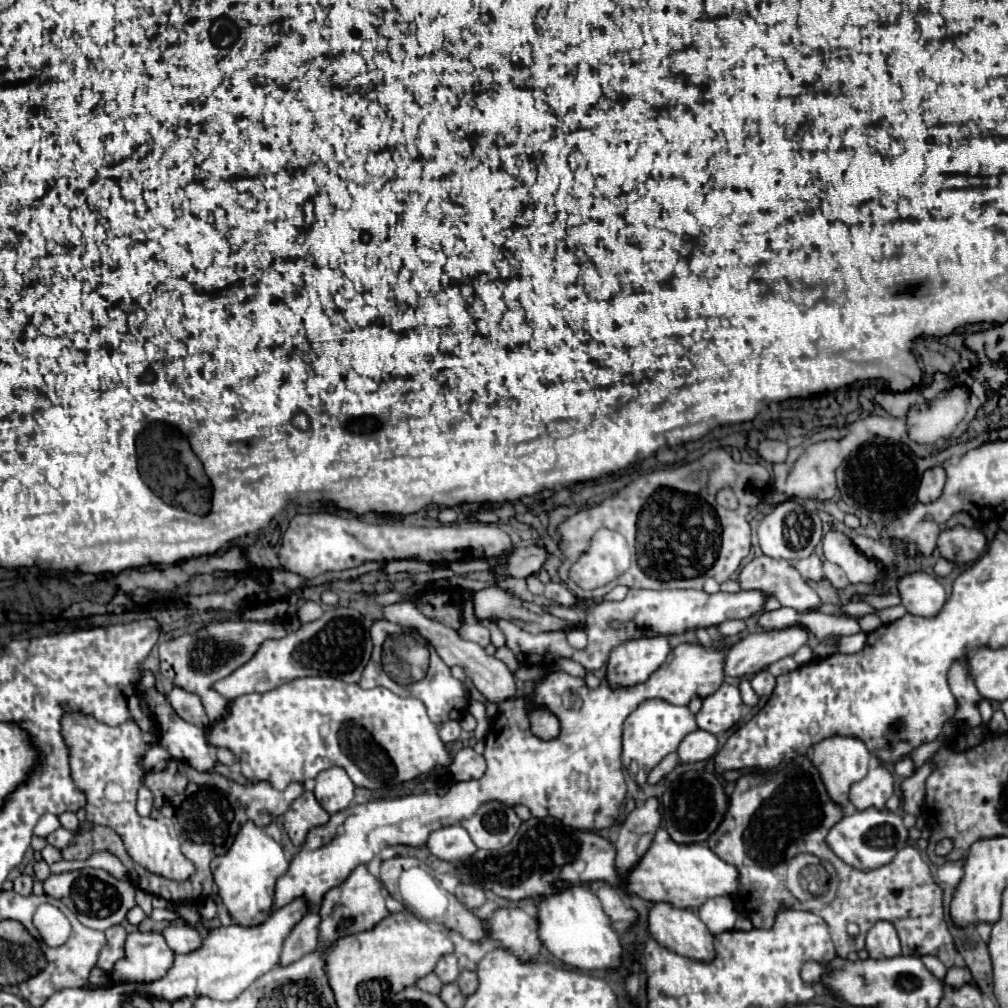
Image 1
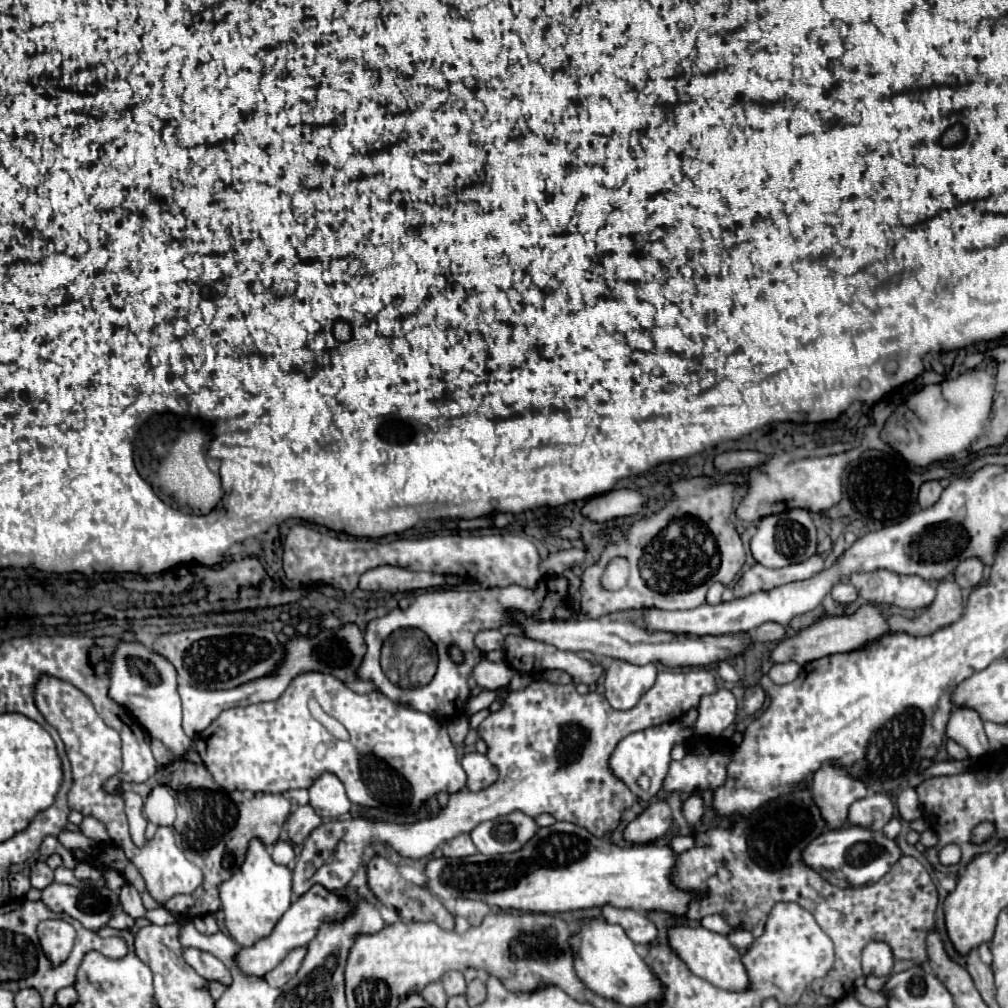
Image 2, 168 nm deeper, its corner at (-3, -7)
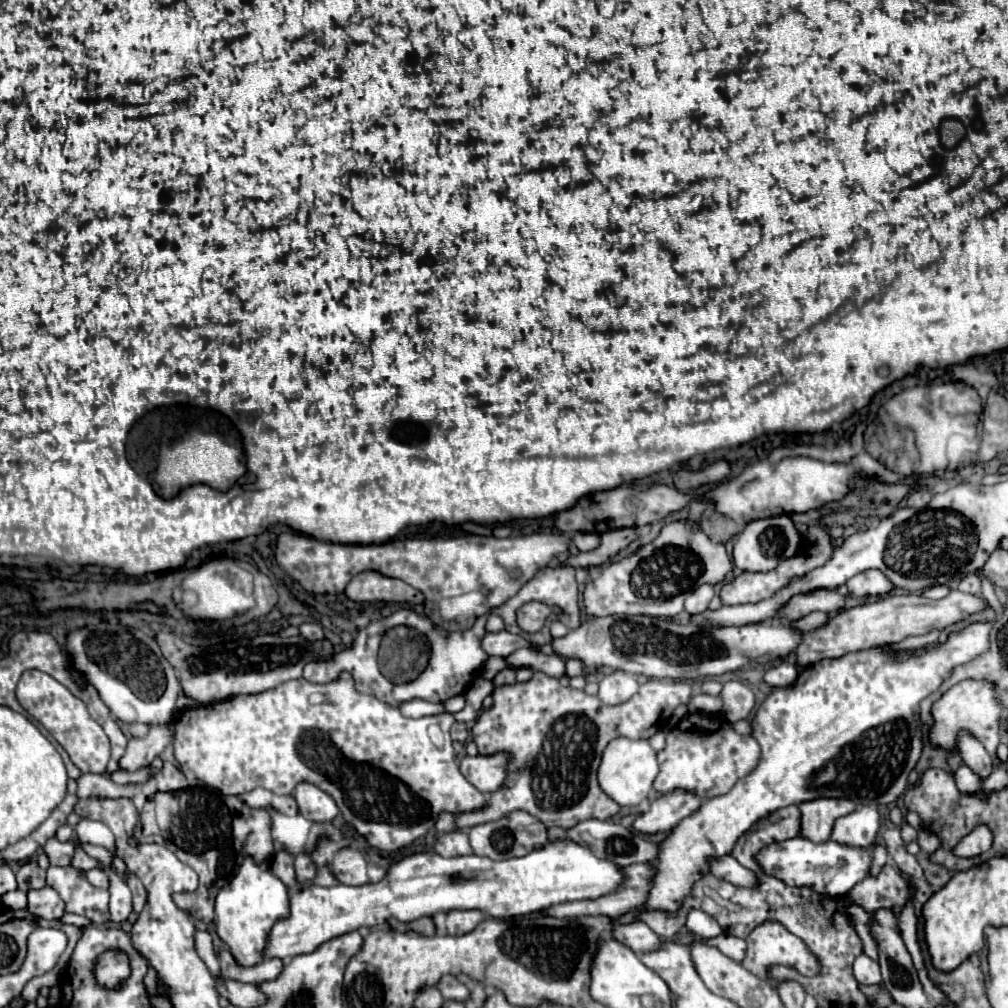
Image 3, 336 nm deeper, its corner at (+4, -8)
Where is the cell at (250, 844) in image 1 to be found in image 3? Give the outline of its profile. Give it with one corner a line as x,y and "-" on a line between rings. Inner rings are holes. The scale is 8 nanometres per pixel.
250,856
242,862
234,880
224,886
216,896
216,934
242,966
256,964
262,960
262,950
266,946
266,936
272,924
288,916
288,888
272,872
262,872

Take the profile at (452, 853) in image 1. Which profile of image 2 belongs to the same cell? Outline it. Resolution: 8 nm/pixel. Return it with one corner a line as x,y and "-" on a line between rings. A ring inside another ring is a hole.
459,835
455,839
449,839
441,845
441,849
445,857
467,857
477,853
477,847
473,847
473,841
469,835

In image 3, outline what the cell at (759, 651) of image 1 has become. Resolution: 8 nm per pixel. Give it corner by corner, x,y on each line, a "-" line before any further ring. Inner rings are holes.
952,590
946,598
940,600
930,600
920,594
894,594
876,602
846,608
834,614
822,628
802,634
802,640
796,648
796,666
804,668
824,658
840,658
844,654
866,650
878,644
894,644
902,642
908,636
928,634
930,630
952,626
958,620
980,612
984,606
986,602
982,598

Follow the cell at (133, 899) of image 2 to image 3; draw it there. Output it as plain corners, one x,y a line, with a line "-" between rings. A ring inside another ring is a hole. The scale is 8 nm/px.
110,870
110,920
112,922
124,922
132,912
132,894
126,882
116,874
116,870

